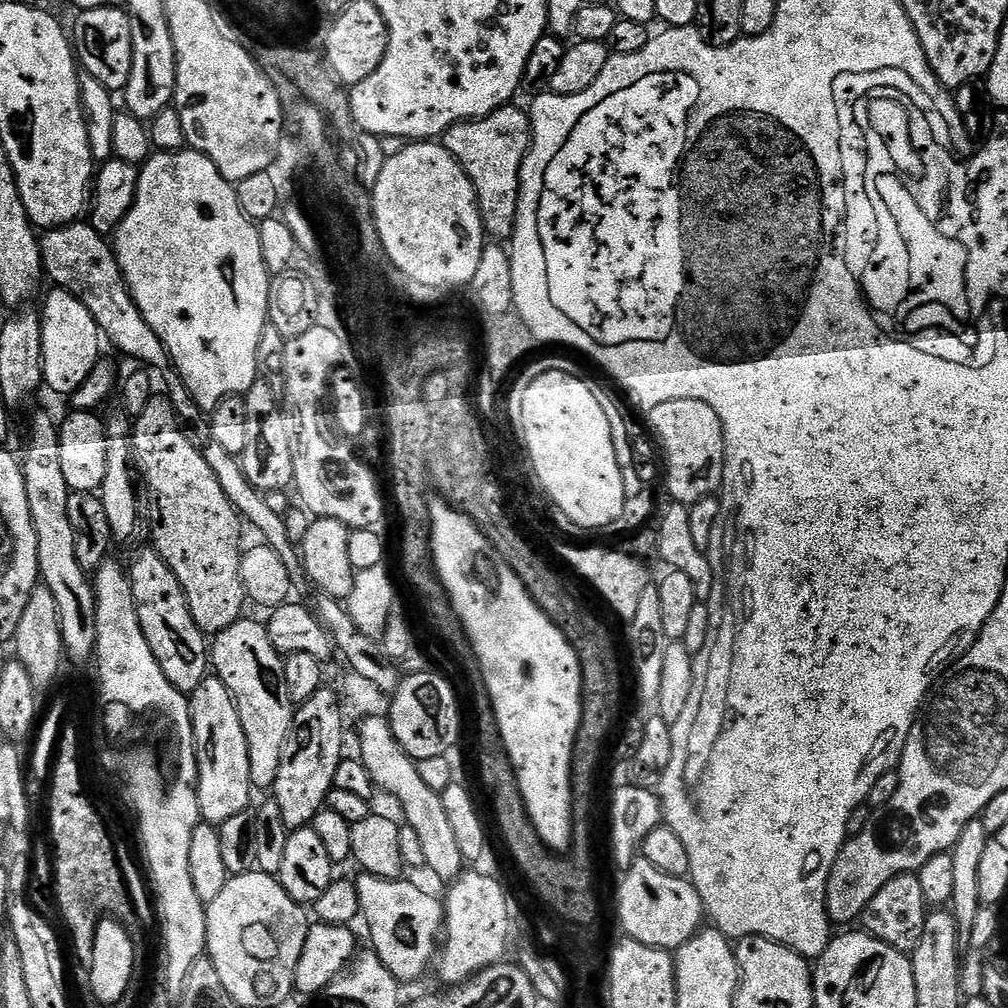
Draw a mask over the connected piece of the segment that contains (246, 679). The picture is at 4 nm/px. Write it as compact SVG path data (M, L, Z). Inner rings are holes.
M241 618L226 630L215 633L210 640L211 671L230 690L236 703L238 718L246 734L250 754L250 778L253 789L271 789L278 778L278 762L282 762L282 742L290 734L294 705L284 681L282 653L270 642L263 623Z

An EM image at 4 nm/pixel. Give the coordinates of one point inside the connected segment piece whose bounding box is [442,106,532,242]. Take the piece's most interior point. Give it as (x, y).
(491, 150)

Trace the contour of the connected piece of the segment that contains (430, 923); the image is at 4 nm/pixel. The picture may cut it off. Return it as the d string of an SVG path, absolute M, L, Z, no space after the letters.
M360 874L354 880L358 890L358 902L360 903L360 916L368 923L368 936L372 939L371 951L382 958L386 970L397 982L404 980L416 980L424 971L429 971L434 957L438 952L438 937L441 935L444 926L444 905L439 899L435 900L428 892L423 892L416 884L411 884L408 878L398 880L387 880L377 876Z

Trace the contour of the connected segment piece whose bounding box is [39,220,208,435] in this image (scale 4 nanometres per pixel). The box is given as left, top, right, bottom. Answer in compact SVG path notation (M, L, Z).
M82 220L45 231L39 239L45 277L50 278L55 287L77 297L86 306L103 337L107 341L109 339L120 353L134 360L140 360L146 364L145 367L154 368L162 373L167 388L164 392L176 412L177 419L186 425L193 435L195 433L205 435L208 430L208 420L203 409L198 407L190 396L179 372L172 368L171 356L165 350L165 344L142 318L121 273L115 249L105 240L107 239L103 233L94 230L91 223L85 221L82 223Z

